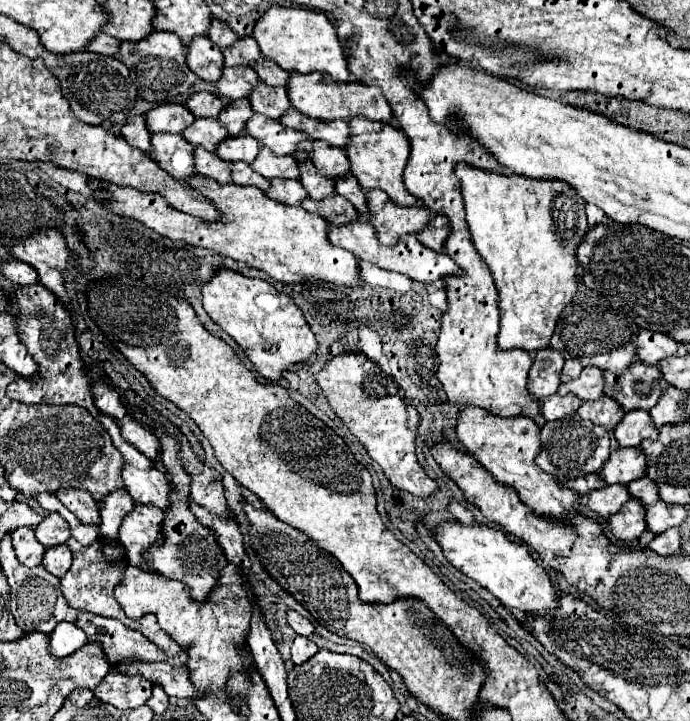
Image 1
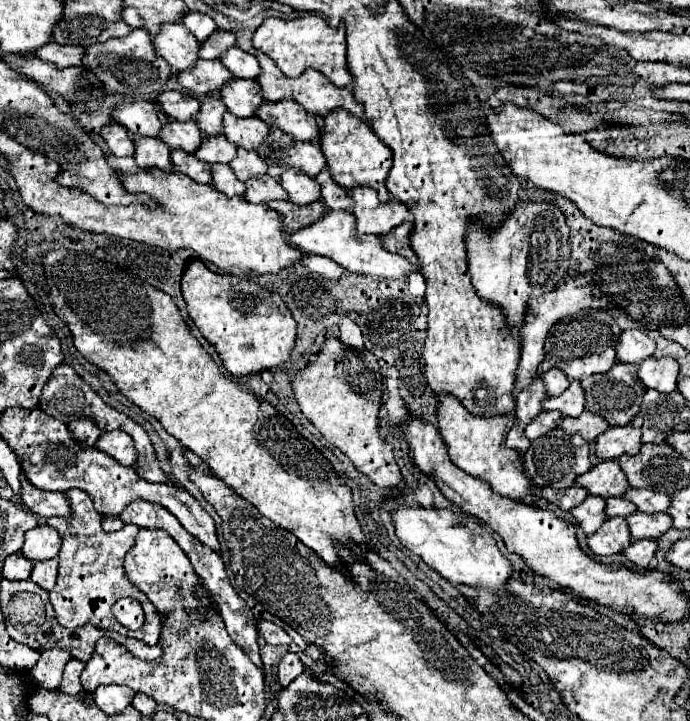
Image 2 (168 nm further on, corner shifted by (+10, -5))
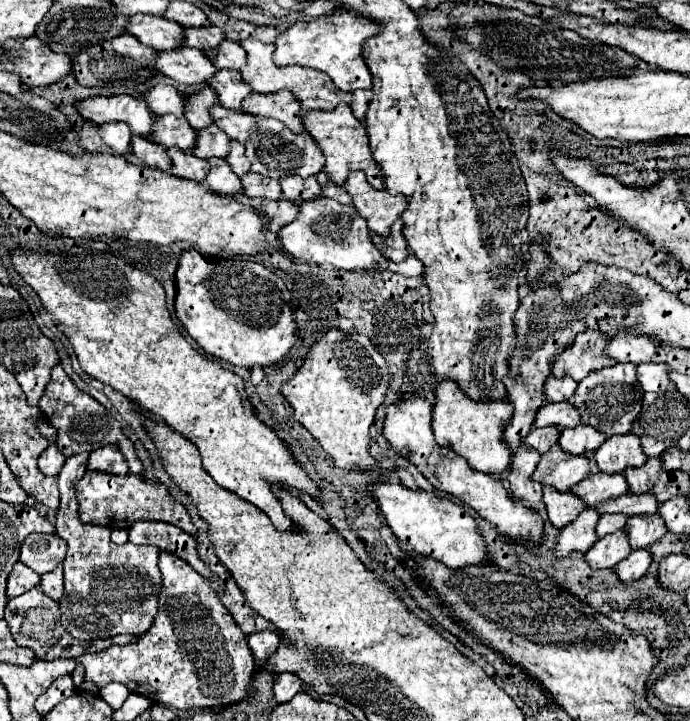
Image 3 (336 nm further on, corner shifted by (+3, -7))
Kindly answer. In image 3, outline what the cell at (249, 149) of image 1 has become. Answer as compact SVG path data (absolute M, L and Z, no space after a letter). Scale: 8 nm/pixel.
M212 126L212 128L204 128L200 130L200 140L196 144L196 148L192 150L194 156L198 158L226 158L230 150L230 138L220 132L220 128Z

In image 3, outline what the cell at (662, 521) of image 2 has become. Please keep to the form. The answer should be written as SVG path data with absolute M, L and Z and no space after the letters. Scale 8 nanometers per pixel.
M644 514L644 516L630 516L628 524L628 538L630 538L630 546L636 548L648 548L650 544L654 544L656 540L660 540L668 528L664 526L664 520L660 514Z

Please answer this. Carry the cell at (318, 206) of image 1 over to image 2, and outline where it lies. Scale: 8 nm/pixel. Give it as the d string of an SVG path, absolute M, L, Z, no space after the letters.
M289 200L269 202L269 206L283 216L281 230L285 230L285 232L297 232L299 228L311 224L313 220L317 220L325 212L325 204L319 200L309 204L309 206L299 206L299 204L293 204Z

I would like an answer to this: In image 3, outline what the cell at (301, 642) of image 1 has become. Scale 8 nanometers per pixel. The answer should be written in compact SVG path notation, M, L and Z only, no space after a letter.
M292 672L278 674L276 680L274 680L274 698L276 698L276 702L282 704L282 702L292 700L292 696L302 690L302 684L304 682L296 674L292 674Z

